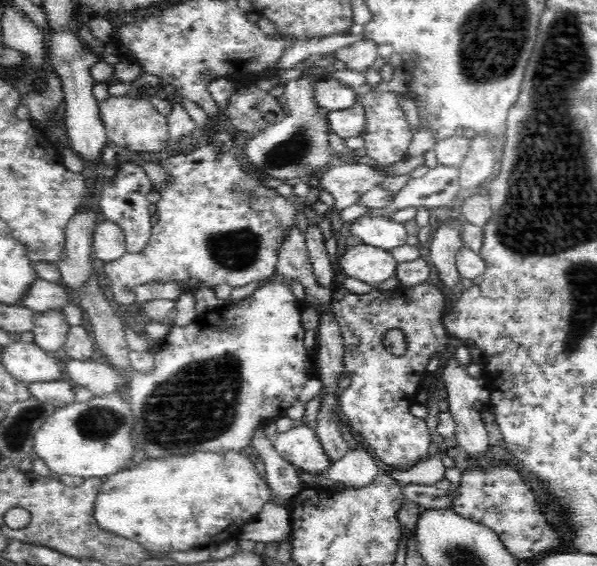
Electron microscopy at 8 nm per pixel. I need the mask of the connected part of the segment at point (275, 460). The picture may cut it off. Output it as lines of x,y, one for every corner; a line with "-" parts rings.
272,419
255,429
250,447
252,448
252,451
255,453
255,455
260,457
260,459
262,459
264,462
266,481
268,482
269,488
271,489
271,493
275,495
273,502
282,506
283,503
289,501
289,498
292,498
293,495
296,495
302,489
304,484
298,478
298,468
296,468
294,465
291,465
286,458
283,458
275,450
275,447
273,446
273,439
268,440
268,438
264,436
264,428
267,426
267,424
275,420
276,419

